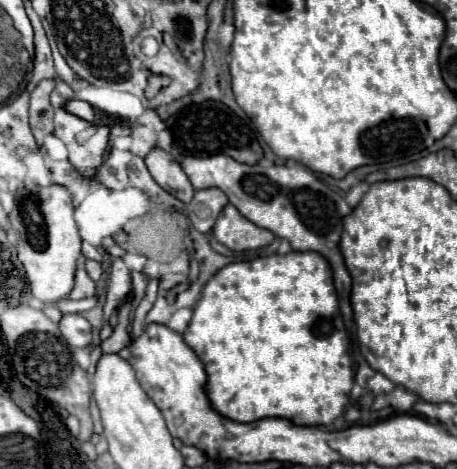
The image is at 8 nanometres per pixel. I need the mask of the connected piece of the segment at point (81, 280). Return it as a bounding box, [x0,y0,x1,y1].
[69,269,95,299]

